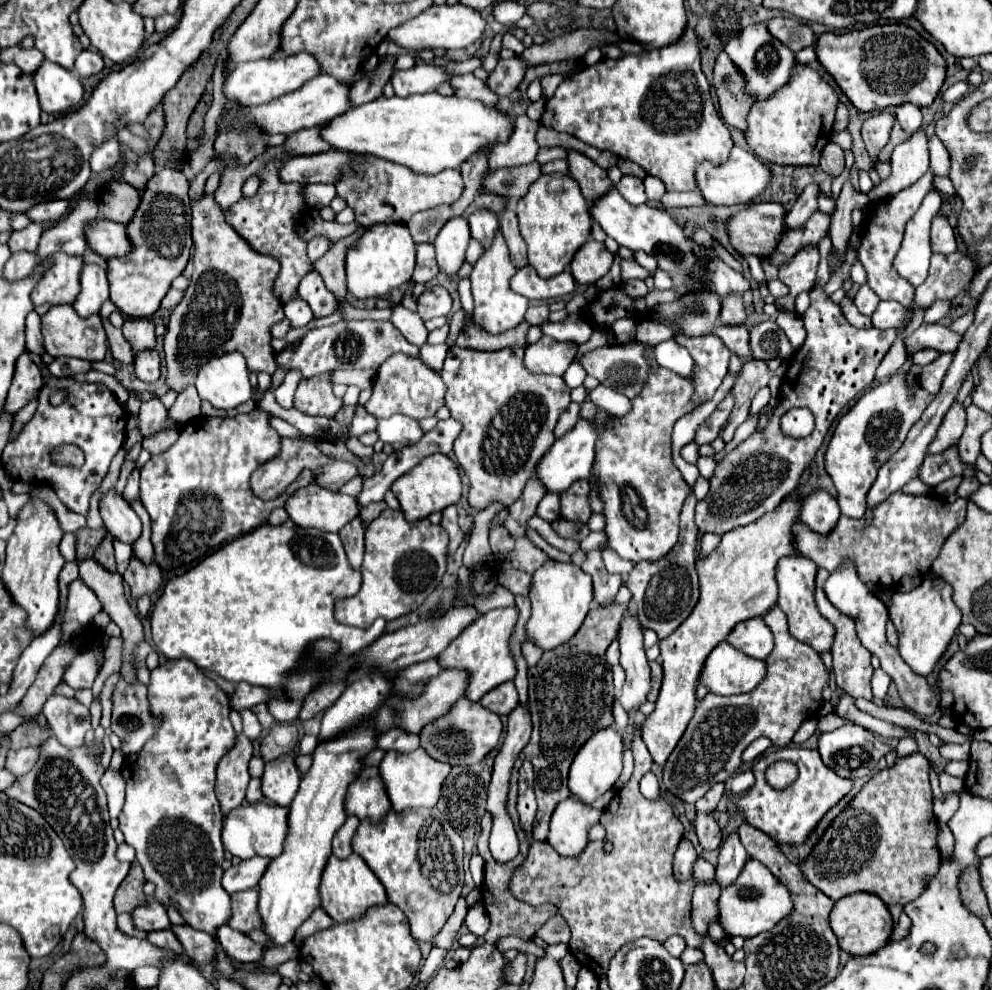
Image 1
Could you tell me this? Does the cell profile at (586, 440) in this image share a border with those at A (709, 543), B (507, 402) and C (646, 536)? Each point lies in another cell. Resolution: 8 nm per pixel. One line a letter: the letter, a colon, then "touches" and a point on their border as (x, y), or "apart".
A: apart
B: touches (545, 453)
C: touches (594, 452)

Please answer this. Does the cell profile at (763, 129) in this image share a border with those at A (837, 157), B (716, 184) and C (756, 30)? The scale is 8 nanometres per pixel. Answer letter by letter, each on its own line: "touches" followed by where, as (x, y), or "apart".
A: touches (821, 152)
B: touches (756, 155)
C: touches (781, 88)

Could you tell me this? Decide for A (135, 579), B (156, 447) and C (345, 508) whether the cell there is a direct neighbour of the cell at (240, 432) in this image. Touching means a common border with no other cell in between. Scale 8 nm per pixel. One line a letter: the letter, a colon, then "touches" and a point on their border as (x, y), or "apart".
A: touches (158, 566)
B: touches (170, 445)
C: touches (295, 492)

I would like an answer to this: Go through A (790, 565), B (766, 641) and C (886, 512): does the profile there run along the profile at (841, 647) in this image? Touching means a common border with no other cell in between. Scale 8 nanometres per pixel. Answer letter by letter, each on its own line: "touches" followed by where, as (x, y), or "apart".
A: touches (820, 613)
B: apart
C: touches (825, 569)

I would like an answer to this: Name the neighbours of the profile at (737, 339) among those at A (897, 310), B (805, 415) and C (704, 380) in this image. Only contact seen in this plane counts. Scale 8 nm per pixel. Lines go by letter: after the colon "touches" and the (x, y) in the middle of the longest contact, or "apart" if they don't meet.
A: apart
B: apart
C: touches (722, 341)

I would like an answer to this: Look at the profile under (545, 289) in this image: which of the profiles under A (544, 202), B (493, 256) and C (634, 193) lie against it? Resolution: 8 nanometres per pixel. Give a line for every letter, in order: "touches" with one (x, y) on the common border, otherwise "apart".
A: touches (546, 277)
B: touches (516, 291)
C: apart

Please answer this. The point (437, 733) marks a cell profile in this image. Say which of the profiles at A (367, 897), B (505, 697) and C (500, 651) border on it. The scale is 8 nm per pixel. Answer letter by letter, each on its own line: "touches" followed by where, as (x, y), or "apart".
A: apart
B: touches (489, 710)
C: touches (471, 700)

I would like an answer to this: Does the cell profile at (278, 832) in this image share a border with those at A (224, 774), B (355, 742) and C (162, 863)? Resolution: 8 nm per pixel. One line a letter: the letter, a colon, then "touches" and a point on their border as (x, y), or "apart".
A: touches (234, 809)
B: touches (286, 835)
C: touches (220, 834)

